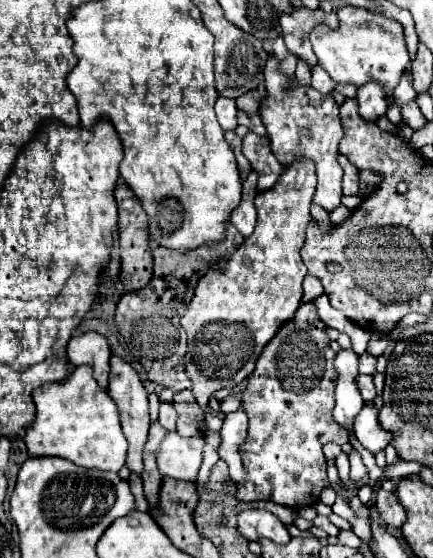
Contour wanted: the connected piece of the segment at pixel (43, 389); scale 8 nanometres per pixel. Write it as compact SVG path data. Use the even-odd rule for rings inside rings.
M76 366L62 384L44 384L34 392L36 420L24 442L32 457L58 456L84 468L118 472L126 462L126 438L114 400L94 378L92 366Z

